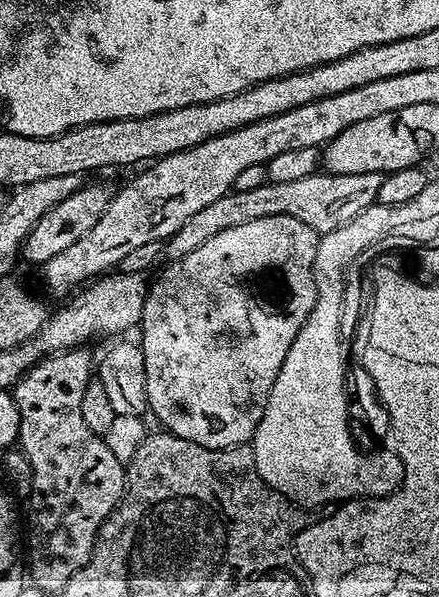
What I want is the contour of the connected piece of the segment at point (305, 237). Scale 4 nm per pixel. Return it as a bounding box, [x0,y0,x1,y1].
[139,216,318,450]

